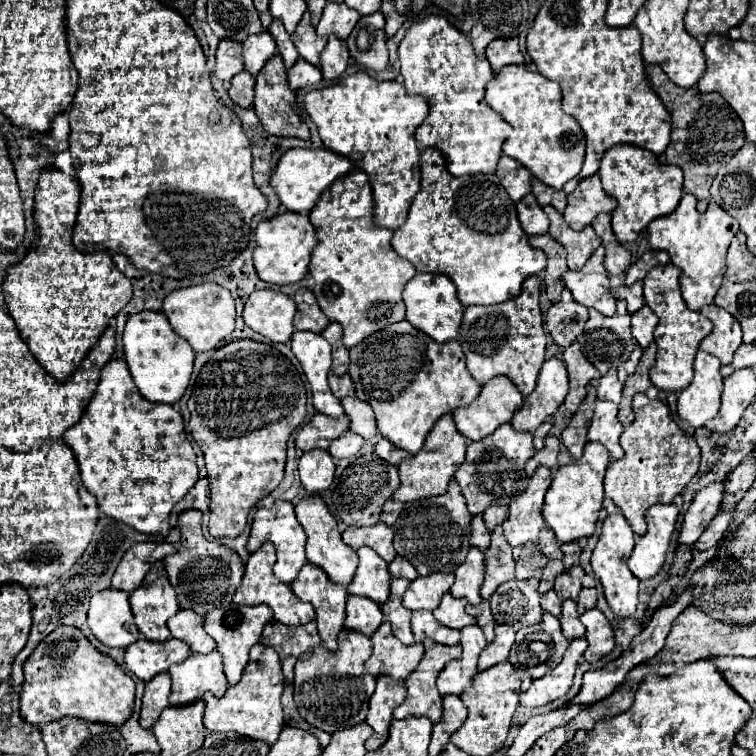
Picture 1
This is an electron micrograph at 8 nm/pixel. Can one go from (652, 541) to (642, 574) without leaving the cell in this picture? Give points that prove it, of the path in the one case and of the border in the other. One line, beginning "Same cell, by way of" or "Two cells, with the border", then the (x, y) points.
Same cell, by way of (645, 558)

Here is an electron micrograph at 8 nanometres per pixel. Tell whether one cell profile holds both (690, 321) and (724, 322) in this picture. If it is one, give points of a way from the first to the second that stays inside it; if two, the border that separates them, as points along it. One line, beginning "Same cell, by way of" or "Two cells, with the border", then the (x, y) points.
Two cells, with the border (698, 351), (701, 340), (708, 336), (713, 329), (711, 320), (703, 316), (699, 311)

